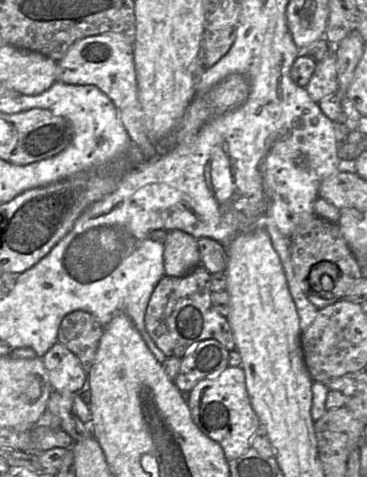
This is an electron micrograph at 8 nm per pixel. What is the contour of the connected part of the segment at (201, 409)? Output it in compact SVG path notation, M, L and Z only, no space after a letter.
M228 366L218 376L198 382L189 393L188 406L195 424L206 436L221 445L228 461L240 457L251 448L251 440L261 423L251 406L242 367Z

